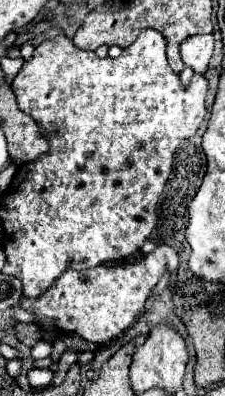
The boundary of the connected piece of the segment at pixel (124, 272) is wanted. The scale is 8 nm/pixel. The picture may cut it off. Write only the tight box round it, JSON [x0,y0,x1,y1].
[31,244,177,344]

